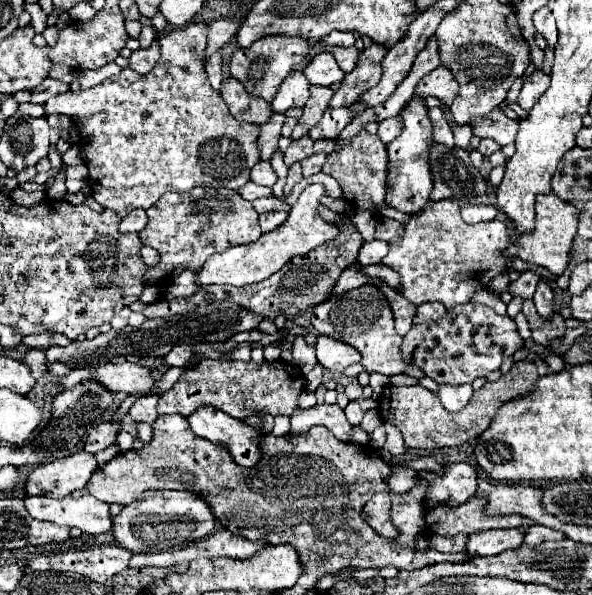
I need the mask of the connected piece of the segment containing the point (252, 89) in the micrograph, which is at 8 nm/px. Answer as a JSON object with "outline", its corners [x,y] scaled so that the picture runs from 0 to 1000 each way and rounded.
{"outline":[[[451,61],[424,74],[424,81],[414,84],[400,81],[390,94],[387,118],[390,128],[414,145],[421,161],[458,171],[458,165],[465,165],[465,151],[471,151],[471,141],[485,131],[488,118],[508,108],[519,91],[522,91],[522,71],[512,61]]]}

